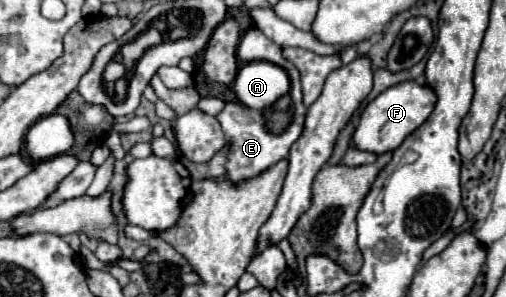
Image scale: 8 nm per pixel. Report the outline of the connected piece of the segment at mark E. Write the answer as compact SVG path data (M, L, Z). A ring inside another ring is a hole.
M295 80L295 86L291 86L289 90L289 96L291 96L291 102L293 102L293 124L289 126L289 130L285 134L271 134L263 128L263 122L253 118L253 114L219 114L217 120L225 132L225 142L229 144L229 150L225 154L225 162L223 162L223 168L225 168L225 174L221 178L211 178L213 182L219 182L219 180L227 180L235 186L239 186L241 182L247 182L255 176L259 176L261 172L265 172L267 168L271 168L273 164L277 164L279 160L287 158L289 154L289 148L293 146L293 142L301 136L301 130L303 130L303 120L305 120L305 114L307 114L307 108L303 106L303 100L301 100L301 90L299 90L299 84Z

